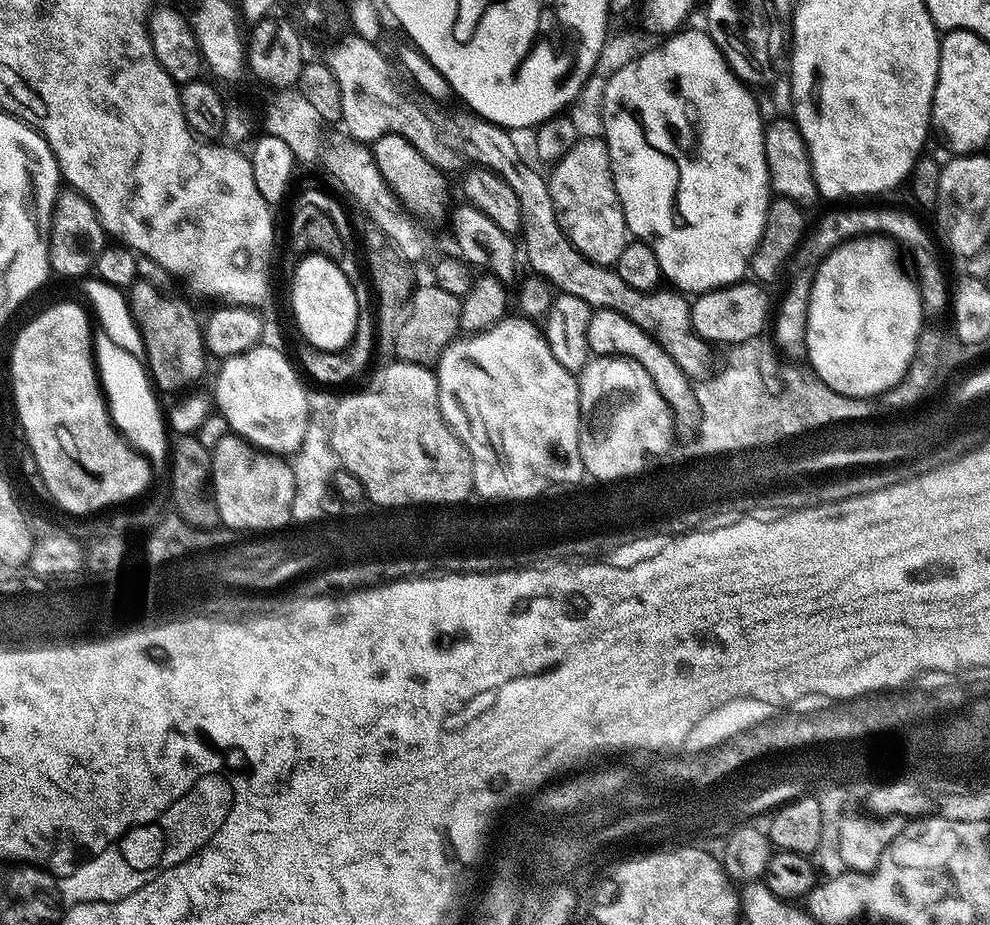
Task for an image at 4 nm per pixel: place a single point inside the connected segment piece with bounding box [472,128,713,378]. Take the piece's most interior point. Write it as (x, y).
(665, 316)

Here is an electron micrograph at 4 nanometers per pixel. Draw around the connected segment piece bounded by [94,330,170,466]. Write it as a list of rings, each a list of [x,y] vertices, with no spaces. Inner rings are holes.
[[[101,330],[94,336],[94,359],[113,424],[120,429],[124,439],[153,465],[159,466],[163,460],[165,463],[170,452],[166,416],[164,412],[160,413],[160,404],[156,401],[157,393],[142,360],[122,350]]]

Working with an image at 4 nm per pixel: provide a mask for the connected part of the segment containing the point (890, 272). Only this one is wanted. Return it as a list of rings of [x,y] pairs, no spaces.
[[[865,235],[855,237],[852,240],[840,244],[816,268],[816,275],[812,280],[812,289],[809,292],[809,310],[806,318],[806,330],[803,347],[808,352],[807,363],[815,372],[818,379],[826,382],[838,394],[853,398],[865,398],[864,396],[879,397],[881,394],[890,391],[907,374],[911,360],[914,358],[915,344],[918,342],[919,334],[926,324],[926,309],[924,303],[920,301],[920,292],[916,289],[915,279],[911,275],[904,273],[902,265],[896,261],[898,248],[892,240],[880,235]]]

